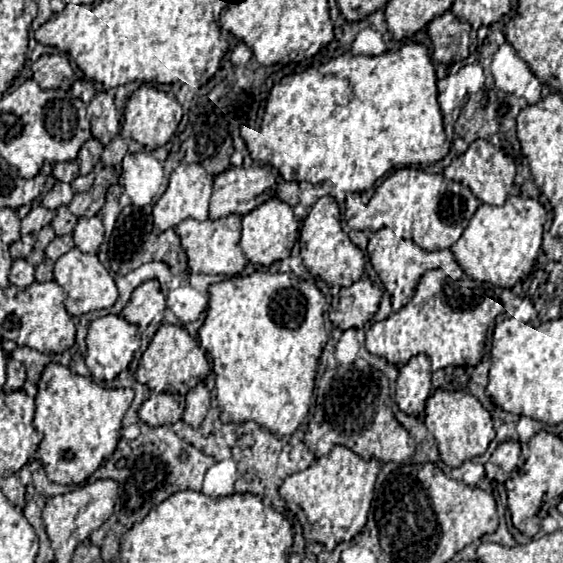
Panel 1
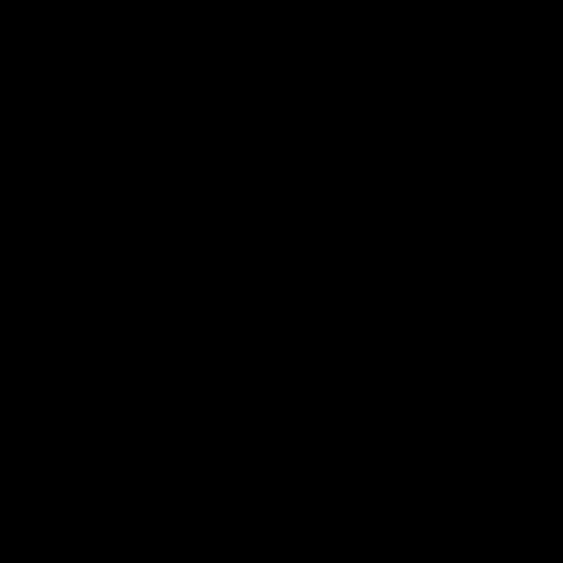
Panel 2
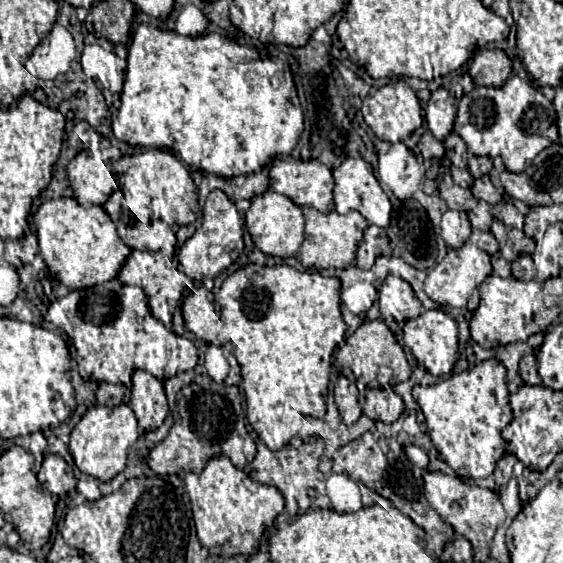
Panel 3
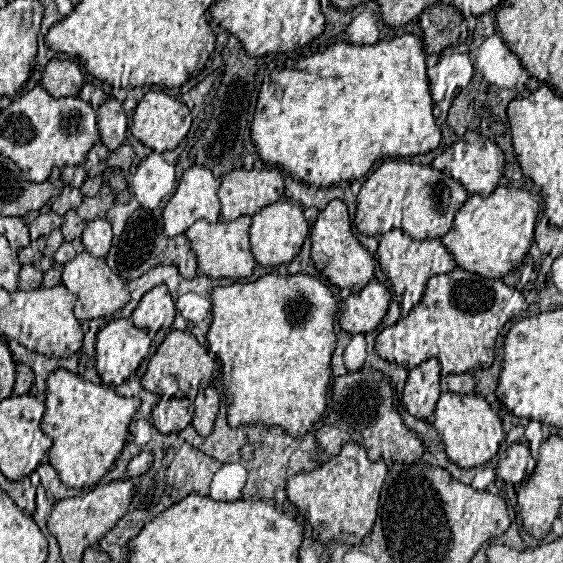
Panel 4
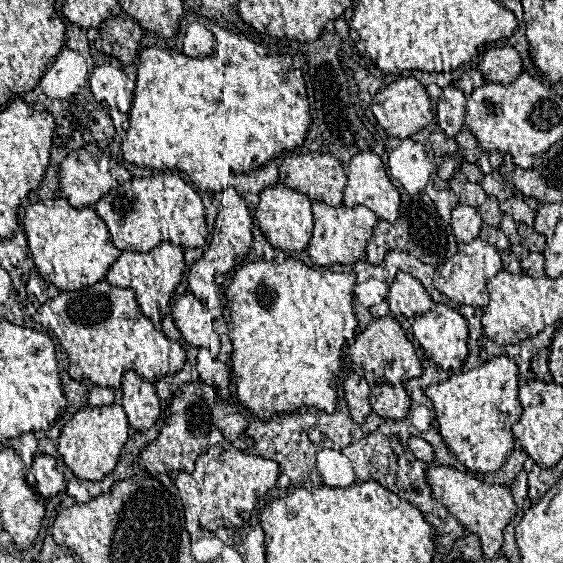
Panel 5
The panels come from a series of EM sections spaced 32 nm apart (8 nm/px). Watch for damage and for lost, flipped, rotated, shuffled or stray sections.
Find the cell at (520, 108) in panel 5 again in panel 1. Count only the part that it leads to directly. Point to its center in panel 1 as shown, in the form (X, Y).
(31, 126)

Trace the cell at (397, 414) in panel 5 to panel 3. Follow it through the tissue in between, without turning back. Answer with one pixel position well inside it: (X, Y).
(384, 406)

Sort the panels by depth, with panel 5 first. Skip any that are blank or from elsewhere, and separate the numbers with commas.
5, 4, 3, 1

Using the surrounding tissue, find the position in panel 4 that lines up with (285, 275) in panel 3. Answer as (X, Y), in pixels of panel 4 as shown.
(268, 285)

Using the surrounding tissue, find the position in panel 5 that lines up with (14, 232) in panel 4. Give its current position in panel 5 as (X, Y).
(549, 219)

